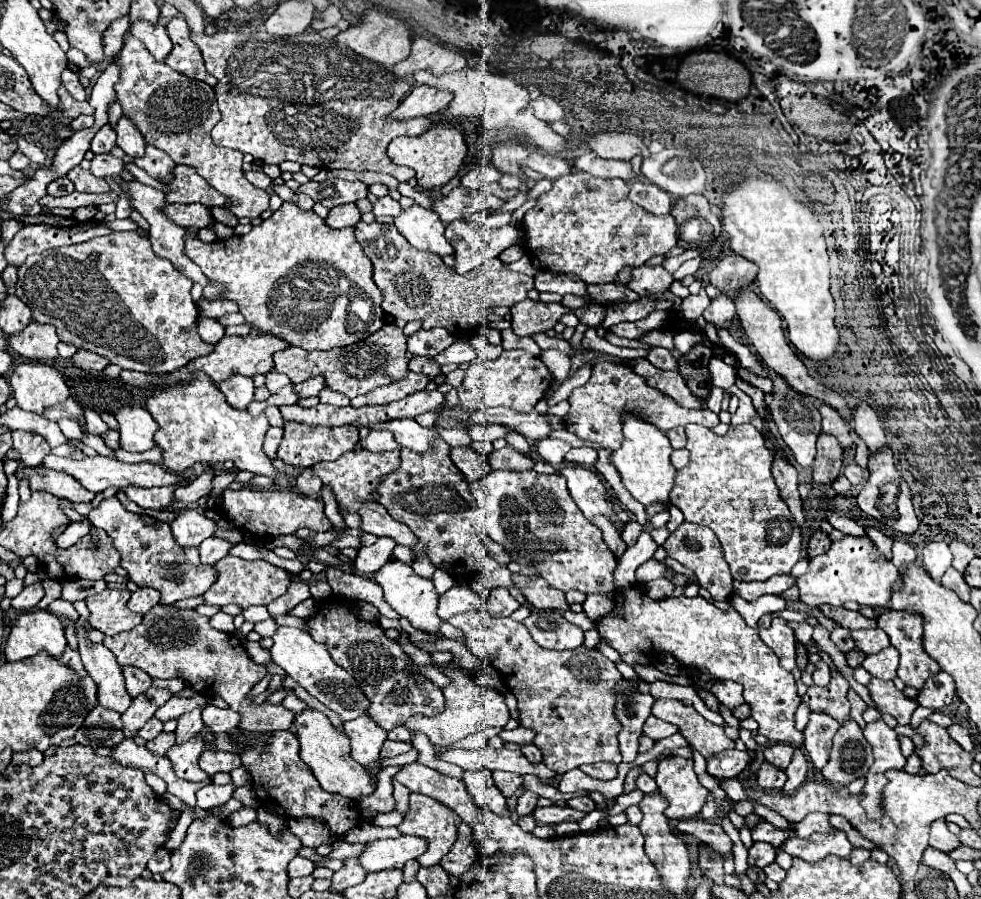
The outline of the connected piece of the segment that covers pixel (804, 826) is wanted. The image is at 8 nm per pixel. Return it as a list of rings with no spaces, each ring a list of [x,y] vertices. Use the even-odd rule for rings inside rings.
[[[813,812],[805,820],[801,820],[801,824],[795,824],[795,834],[801,836],[801,838],[805,838],[813,832],[827,834],[827,832],[833,832],[833,830],[835,828],[829,822],[829,814],[823,814],[823,812]]]

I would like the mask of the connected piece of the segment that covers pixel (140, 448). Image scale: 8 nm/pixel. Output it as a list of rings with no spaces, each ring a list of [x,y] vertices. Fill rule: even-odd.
[[[123,406],[115,410],[121,432],[121,448],[127,452],[145,452],[153,448],[153,434],[157,432],[157,422],[141,406]]]

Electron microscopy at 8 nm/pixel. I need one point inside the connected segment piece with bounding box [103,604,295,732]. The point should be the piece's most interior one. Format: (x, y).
(170, 642)

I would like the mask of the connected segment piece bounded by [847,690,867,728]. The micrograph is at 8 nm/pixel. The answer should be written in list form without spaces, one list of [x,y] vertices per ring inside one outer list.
[[[849,690],[847,700],[851,702],[851,716],[855,718],[855,722],[857,722],[861,728],[865,728],[865,720],[863,720],[863,712],[867,710],[865,702],[861,700],[861,696],[859,696],[855,690]]]

